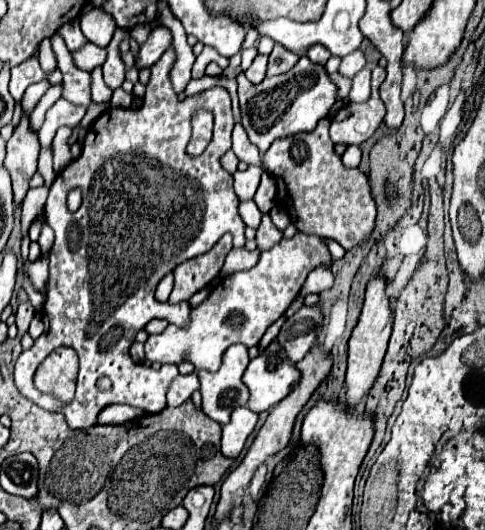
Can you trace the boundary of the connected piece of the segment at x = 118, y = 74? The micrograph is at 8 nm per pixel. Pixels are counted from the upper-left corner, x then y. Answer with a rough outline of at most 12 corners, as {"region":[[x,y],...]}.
{"region":[[116,29],[102,65],[104,83],[118,89],[124,83],[124,61],[120,43],[128,37],[126,29]]}

